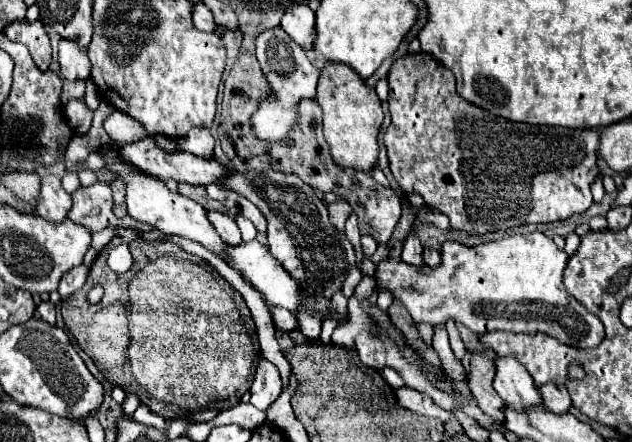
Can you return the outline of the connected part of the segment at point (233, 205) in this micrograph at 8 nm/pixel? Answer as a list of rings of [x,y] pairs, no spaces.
[[[215,183],[207,185],[207,195],[209,195],[211,199],[217,199],[217,201],[225,203],[227,209],[229,209],[233,215],[243,215],[243,217],[247,217],[247,219],[257,227],[259,233],[265,233],[265,231],[267,231],[267,221],[265,221],[265,217],[263,217],[261,211],[259,211],[253,203],[249,203],[245,197],[241,197],[241,195],[237,195],[237,193],[231,193],[231,191],[223,191],[223,189],[217,187]]]

